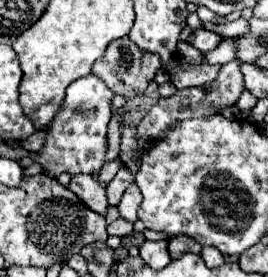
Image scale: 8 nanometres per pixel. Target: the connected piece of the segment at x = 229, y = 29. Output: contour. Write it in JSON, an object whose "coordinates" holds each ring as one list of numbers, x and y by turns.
{"coordinates":[[241,17,235,21,227,22,226,24,221,25,215,25,208,21,202,21,202,25,205,29,218,33,226,38,239,37,240,35,246,34,249,29,248,21]]}

